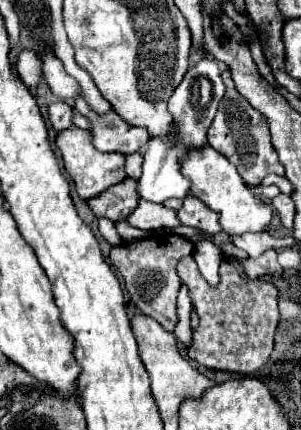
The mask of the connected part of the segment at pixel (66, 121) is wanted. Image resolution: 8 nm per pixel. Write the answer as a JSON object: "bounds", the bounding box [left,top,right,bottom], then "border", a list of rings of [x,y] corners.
{"bounds":[49,102,73,130],"border":[[[57,102],[49,106],[49,118],[55,130],[67,130],[73,126],[73,106],[67,102]]]}

